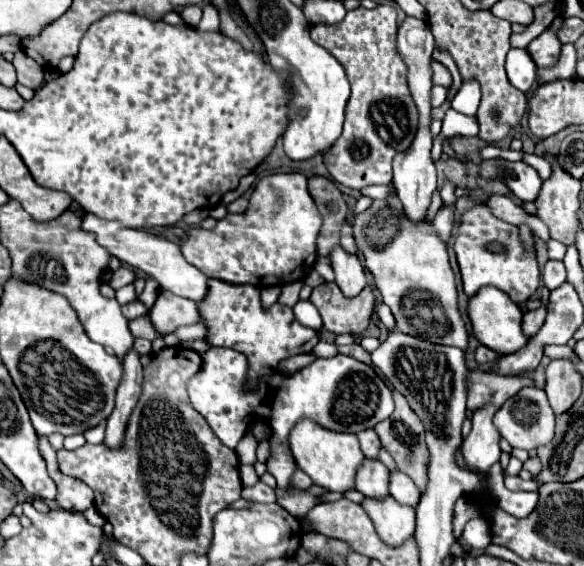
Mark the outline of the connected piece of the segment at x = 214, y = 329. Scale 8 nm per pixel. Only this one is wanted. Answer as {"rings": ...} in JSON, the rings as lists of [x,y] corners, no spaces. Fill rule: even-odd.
{"rings":[[[210,280],[208,288],[210,288],[208,296],[198,304],[200,318],[208,324],[206,338],[208,338],[208,342],[212,346],[232,348],[232,350],[242,352],[248,358],[248,364],[250,364],[250,386],[252,388],[256,386],[256,378],[260,374],[270,374],[278,366],[280,360],[296,356],[296,354],[306,354],[318,344],[318,332],[312,330],[312,328],[302,326],[294,318],[292,308],[282,306],[282,304],[274,304],[268,310],[264,310],[262,304],[260,304],[260,288],[256,288],[256,286],[228,286],[228,282],[216,282],[216,280]]]}

